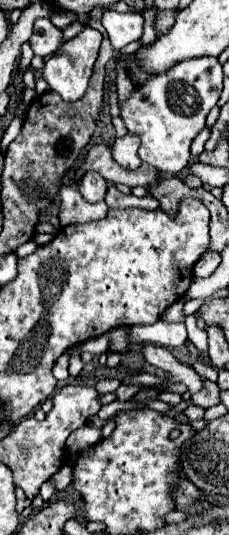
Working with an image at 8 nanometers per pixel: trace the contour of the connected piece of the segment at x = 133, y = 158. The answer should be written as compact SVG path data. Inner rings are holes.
M122 136L122 138L116 138L114 146L112 146L112 158L122 166L122 168L128 168L128 170L136 170L140 166L140 158L138 158L138 138L136 136Z

